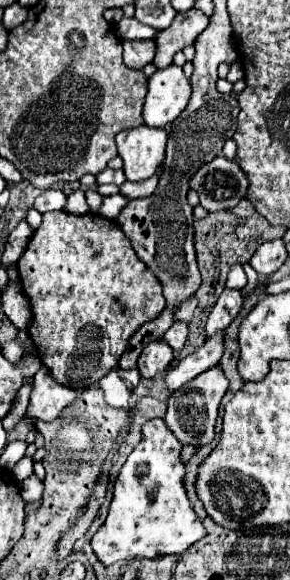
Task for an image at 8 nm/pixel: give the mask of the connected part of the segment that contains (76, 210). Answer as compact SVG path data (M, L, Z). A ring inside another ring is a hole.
M77 189L77 191L73 191L73 193L67 197L65 211L67 211L67 213L73 213L73 215L83 215L83 213L89 211L89 205L87 205L85 191L83 191L83 189Z

